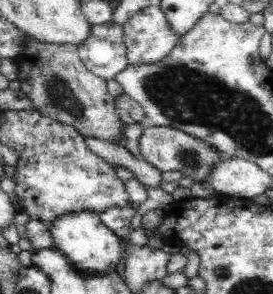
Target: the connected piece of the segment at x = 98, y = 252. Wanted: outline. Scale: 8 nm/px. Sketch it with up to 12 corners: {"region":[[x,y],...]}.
{"region":[[98,212],[50,221],[56,248],[77,268],[103,273],[120,262],[121,237]]}

